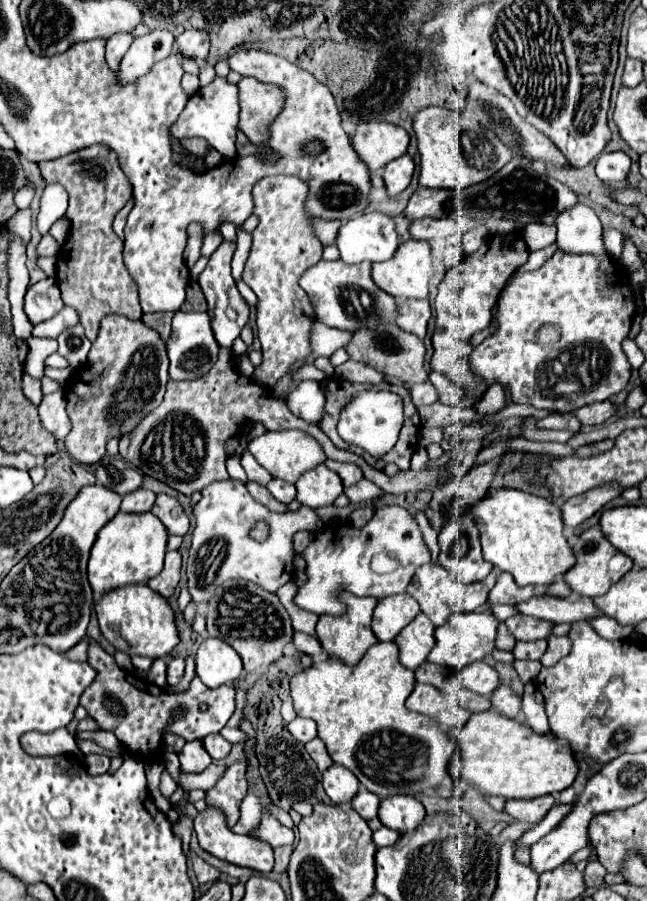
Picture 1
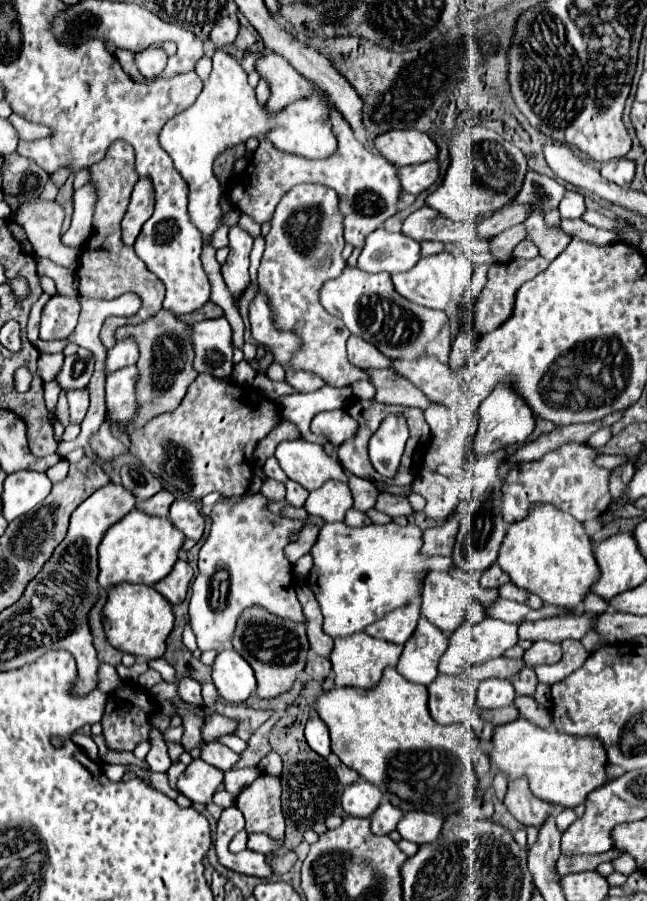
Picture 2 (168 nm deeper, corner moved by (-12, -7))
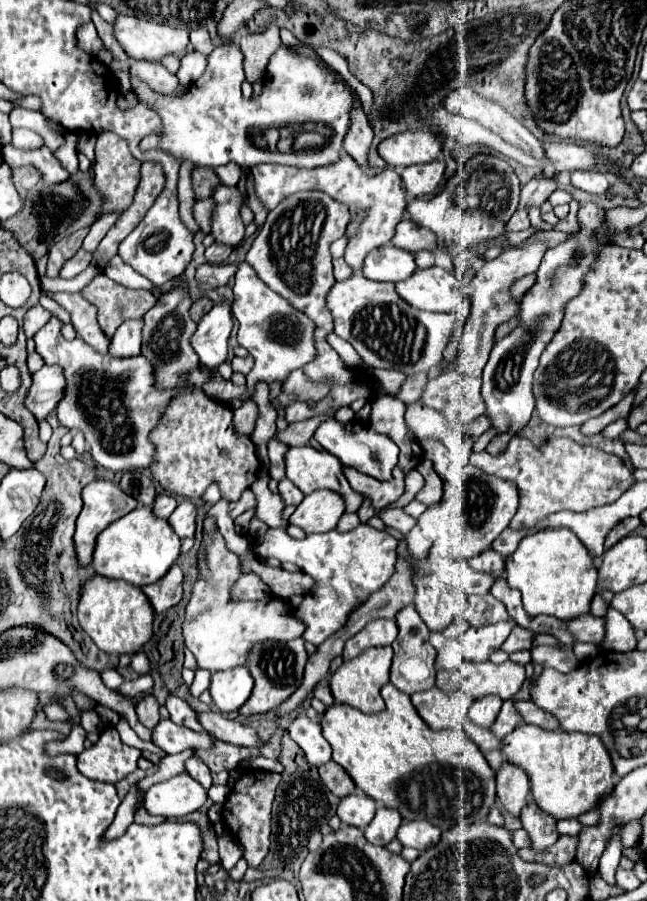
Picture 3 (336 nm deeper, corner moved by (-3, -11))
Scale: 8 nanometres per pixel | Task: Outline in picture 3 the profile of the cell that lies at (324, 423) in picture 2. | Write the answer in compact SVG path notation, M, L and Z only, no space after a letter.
M327 420L317 428L315 440L327 452L337 456L343 462L343 466L355 468L355 470L359 470L359 472L363 472L363 474L367 474L367 476L371 476L375 480L391 480L391 470L397 464L399 448L391 438L375 432L373 428L369 428L365 424L359 424L359 422L341 424L337 420Z

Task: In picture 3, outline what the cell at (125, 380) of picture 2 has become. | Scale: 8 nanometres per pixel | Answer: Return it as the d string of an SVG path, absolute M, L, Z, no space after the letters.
M51 318L37 334L35 334L35 350L41 354L43 362L47 366L61 366L63 368L63 376L67 380L67 388L63 392L63 400L59 400L55 412L57 418L61 422L61 426L69 428L69 430L81 430L85 434L85 440L89 444L89 452L93 456L93 460L97 464L101 464L107 470L113 472L127 472L131 468L149 468L155 462L155 444L151 444L149 434L151 430L159 424L159 420L163 418L163 412L167 410L167 404L183 394L185 390L199 390L209 378L211 378L211 368L203 368L201 364L197 368L193 368L187 374L187 380L173 388L173 390L159 390L155 384L155 372L153 372L153 364L143 356L129 356L129 358L119 358L113 354L101 354L95 352L95 348L91 348L87 342L83 342L81 338L75 340L65 340L61 336L61 320L59 318Z

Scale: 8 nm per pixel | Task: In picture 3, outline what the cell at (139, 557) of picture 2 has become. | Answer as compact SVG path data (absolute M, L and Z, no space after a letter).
M137 506L133 512L119 518L97 536L93 568L105 578L121 578L129 584L145 586L165 576L165 572L175 564L179 548L181 538L175 534L171 524L163 518L157 518L151 506Z

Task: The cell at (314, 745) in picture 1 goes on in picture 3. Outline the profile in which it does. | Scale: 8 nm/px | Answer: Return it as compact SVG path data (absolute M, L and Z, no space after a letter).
M333 760L319 766L319 776L323 780L323 784L335 794L335 796L347 796L355 792L355 782L351 780L351 776Z

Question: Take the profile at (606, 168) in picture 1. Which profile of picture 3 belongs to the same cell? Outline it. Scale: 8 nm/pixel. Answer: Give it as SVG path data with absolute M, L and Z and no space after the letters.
M573 172L571 184L589 194L605 194L609 188L609 176L601 172Z

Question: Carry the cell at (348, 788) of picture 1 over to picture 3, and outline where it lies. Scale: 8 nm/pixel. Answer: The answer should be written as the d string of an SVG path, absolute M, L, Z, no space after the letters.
M355 792L355 794L345 796L339 802L337 816L341 818L343 824L355 826L355 828L365 828L373 820L375 810L377 810L375 802L369 796L365 796L363 792Z

